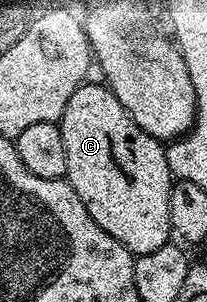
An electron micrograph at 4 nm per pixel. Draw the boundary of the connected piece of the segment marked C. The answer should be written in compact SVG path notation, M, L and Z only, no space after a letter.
M104 83L82 84L75 94L71 94L71 102L67 102L67 110L63 110L59 121L63 134L63 150L67 150L67 170L64 179L68 180L75 194L87 206L87 214L115 238L122 246L132 252L134 257L151 254L151 250L159 250L159 246L170 243L171 210L169 195L173 189L175 178L169 173L166 145L151 134L147 134L123 110L119 98Z

